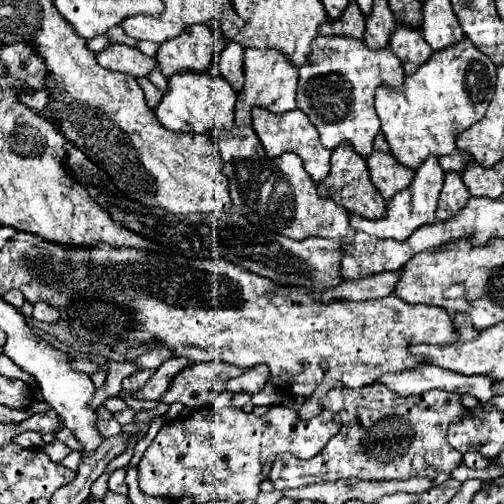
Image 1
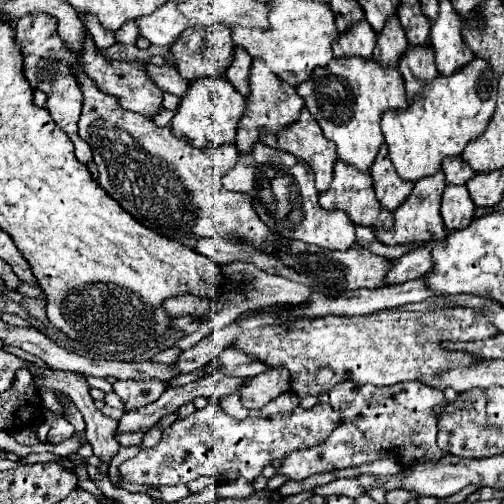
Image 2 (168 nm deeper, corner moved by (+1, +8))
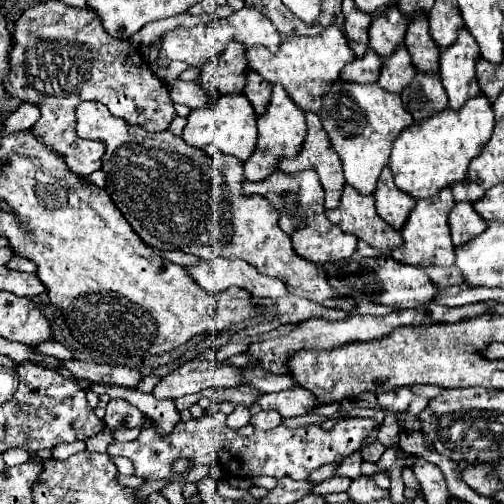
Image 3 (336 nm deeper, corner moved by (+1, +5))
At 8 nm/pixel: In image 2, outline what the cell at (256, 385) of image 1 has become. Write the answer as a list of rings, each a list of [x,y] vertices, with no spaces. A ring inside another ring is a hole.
[[[268,368],[264,374],[254,376],[240,388],[242,404],[248,410],[260,410],[284,392],[290,392],[290,374],[286,368]]]

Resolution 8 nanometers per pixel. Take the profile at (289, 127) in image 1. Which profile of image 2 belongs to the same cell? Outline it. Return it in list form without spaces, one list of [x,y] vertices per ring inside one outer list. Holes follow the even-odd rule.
[[[302,108],[302,118],[288,126],[284,132],[268,134],[262,132],[260,142],[284,152],[294,154],[298,160],[304,160],[314,168],[316,188],[318,192],[326,192],[332,182],[332,170],[338,160],[336,144],[324,138],[318,122],[310,116],[306,108]]]

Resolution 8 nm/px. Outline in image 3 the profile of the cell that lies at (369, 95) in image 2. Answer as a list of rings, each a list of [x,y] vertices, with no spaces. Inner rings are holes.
[[[338,79],[324,95],[318,117],[330,137],[332,149],[342,159],[346,183],[360,193],[374,193],[398,133],[412,123],[412,115],[402,107],[400,95],[384,91],[378,83],[348,83]]]

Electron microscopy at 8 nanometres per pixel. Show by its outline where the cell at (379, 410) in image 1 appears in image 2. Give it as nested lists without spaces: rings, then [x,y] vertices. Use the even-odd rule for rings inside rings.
[[[420,380],[402,382],[378,388],[378,386],[358,386],[354,382],[342,382],[320,394],[320,402],[328,402],[332,408],[340,410],[344,420],[330,438],[314,448],[292,452],[282,460],[280,474],[292,480],[304,480],[312,474],[336,472],[350,466],[360,466],[374,462],[382,456],[394,456],[404,466],[414,466],[430,460],[440,460],[444,452],[436,444],[436,416],[432,416],[434,404],[442,402],[444,394]]]

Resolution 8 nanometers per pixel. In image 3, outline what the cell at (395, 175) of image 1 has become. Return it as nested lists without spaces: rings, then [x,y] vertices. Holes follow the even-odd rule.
[[[384,167],[378,183],[376,183],[376,211],[380,213],[380,217],[400,229],[404,225],[404,219],[408,217],[408,211],[412,211],[412,207],[416,205],[416,199],[406,195],[404,191],[400,191],[392,179],[392,171],[390,167]]]

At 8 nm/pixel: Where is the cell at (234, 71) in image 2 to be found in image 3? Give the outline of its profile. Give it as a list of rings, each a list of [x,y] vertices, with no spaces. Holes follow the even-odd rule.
[[[252,69],[246,73],[246,87],[244,87],[244,95],[248,97],[248,101],[252,103],[254,111],[260,115],[260,111],[264,111],[264,107],[268,105],[268,95],[270,95],[270,83],[264,81],[258,73],[254,73]]]

